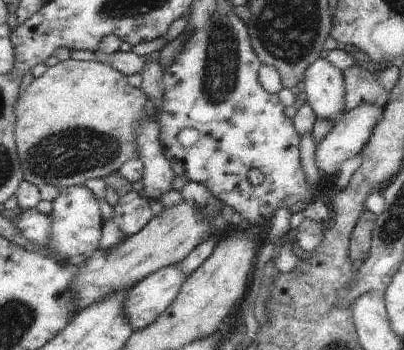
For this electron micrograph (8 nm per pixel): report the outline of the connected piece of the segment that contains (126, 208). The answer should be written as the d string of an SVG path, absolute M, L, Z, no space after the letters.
M129 191L113 203L113 221L128 236L140 233L154 219L149 199L142 192Z

